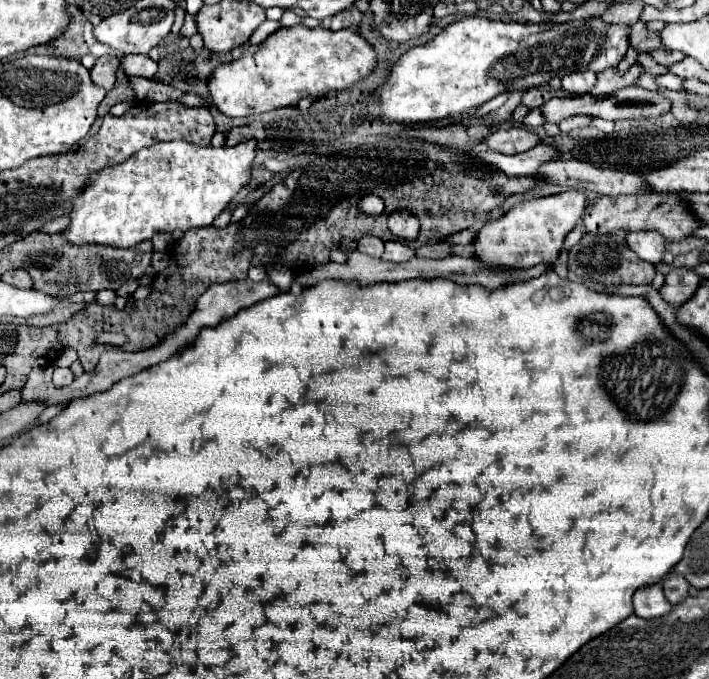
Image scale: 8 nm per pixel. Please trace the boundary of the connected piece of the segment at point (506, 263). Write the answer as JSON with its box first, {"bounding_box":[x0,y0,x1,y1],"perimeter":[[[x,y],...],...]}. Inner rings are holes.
{"bounding_box":[472,191,586,269],"perimeter":[[[564,191],[558,195],[524,201],[512,207],[500,219],[486,223],[478,231],[476,241],[472,243],[472,247],[476,249],[476,257],[494,267],[518,267],[518,269],[528,269],[542,261],[554,263],[560,255],[564,237],[584,215],[584,203],[586,195],[580,191]]]}

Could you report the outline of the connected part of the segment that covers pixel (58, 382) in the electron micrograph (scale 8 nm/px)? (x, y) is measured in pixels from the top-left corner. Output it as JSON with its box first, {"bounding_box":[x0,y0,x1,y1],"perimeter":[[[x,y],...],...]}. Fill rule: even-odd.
{"bounding_box":[54,367,74,387],"perimeter":[[[62,367],[54,369],[54,385],[56,387],[66,387],[66,385],[70,385],[72,379],[74,379],[74,375],[70,369],[62,369]]]}

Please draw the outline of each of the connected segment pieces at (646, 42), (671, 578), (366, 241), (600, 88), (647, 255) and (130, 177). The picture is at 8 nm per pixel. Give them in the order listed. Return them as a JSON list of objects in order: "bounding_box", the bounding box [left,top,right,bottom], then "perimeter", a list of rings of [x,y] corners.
[{"bounding_box":[630,23,664,51],"perimeter":[[[636,23],[630,27],[630,45],[638,51],[656,51],[656,49],[664,49],[662,41],[660,41],[660,33],[650,33],[646,29],[646,23]]]},{"bounding_box":[662,571,690,605],"perimeter":[[[674,571],[662,581],[662,587],[664,587],[666,599],[668,599],[672,605],[684,601],[684,599],[688,597],[688,593],[690,593],[690,583],[688,583],[682,575],[678,575],[678,573],[674,573]]]},{"bounding_box":[356,235,384,257],"perimeter":[[[362,235],[356,249],[358,249],[360,253],[372,255],[372,257],[382,257],[382,253],[384,253],[384,243],[382,243],[382,239],[378,239],[378,237],[374,237],[374,235]]]},{"bounding_box":[592,65,642,95],"perimeter":[[[640,65],[630,67],[626,73],[618,73],[618,69],[606,69],[598,75],[598,83],[592,89],[592,95],[606,95],[606,93],[614,93],[614,89],[632,85],[638,81],[640,73],[642,73]]]},{"bounding_box":[626,231,666,263],"perimeter":[[[634,231],[634,233],[626,233],[626,241],[628,247],[644,261],[650,263],[660,263],[664,249],[666,249],[666,239],[656,233],[656,231]]]},{"bounding_box":[64,139,256,247],"perimeter":[[[174,139],[142,149],[124,163],[94,173],[90,181],[86,181],[82,197],[74,201],[74,211],[68,215],[70,229],[64,231],[64,235],[74,245],[98,243],[134,247],[160,231],[208,227],[234,195],[250,183],[256,151],[256,139],[218,149]]]}]

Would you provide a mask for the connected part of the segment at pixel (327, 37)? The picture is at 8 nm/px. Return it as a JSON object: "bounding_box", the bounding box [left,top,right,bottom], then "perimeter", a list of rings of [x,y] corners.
{"bounding_box":[208,27,376,117],"perimeter":[[[280,27],[260,45],[248,45],[236,61],[216,67],[208,81],[210,95],[220,113],[248,117],[280,107],[296,105],[300,99],[318,99],[328,91],[342,91],[366,79],[376,67],[372,45],[352,29],[330,31],[324,27]]]}

